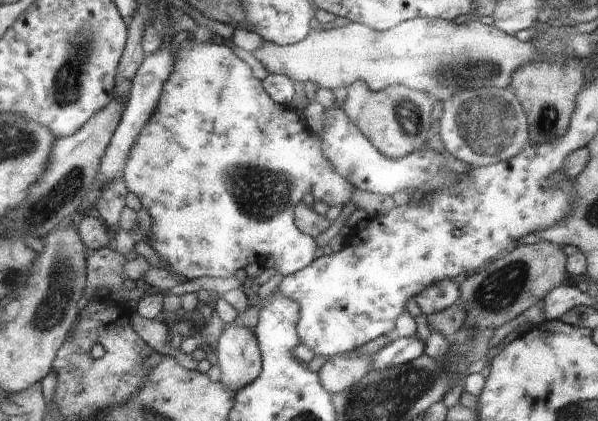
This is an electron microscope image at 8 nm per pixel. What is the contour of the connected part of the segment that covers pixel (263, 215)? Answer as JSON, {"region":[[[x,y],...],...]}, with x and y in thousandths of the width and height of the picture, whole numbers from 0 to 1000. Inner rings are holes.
{"region":[[[304,71],[293,83],[284,109],[286,116],[293,119],[296,138],[291,150],[289,178],[276,197],[271,235],[266,238],[264,254],[259,257],[258,276],[242,292],[242,302],[229,321],[229,335],[222,344],[222,354],[216,359],[206,413],[214,454],[232,468],[237,494],[254,515],[249,582],[268,608],[268,615],[279,625],[281,639],[308,656],[313,665],[331,658],[370,658],[370,663],[386,658],[386,653],[393,653],[396,639],[413,629],[413,615],[423,620],[423,610],[453,615],[453,629],[458,632],[467,653],[473,656],[497,648],[502,639],[512,637],[513,629],[523,627],[528,615],[523,563],[497,549],[497,539],[490,530],[490,492],[463,492],[463,487],[498,487],[507,477],[508,463],[518,458],[527,477],[554,482],[557,492],[565,489],[584,477],[587,454],[594,444],[592,435],[580,430],[580,420],[574,420],[560,401],[560,392],[554,392],[552,375],[547,373],[545,356],[540,354],[540,335],[527,316],[510,306],[510,292],[497,292],[490,283],[480,292],[480,283],[483,283],[480,273],[487,259],[480,259],[477,249],[463,249],[460,238],[453,240],[455,230],[446,221],[438,192],[426,185],[420,159],[393,131],[385,109],[365,107],[353,97],[336,102],[326,93],[323,81]]]}

